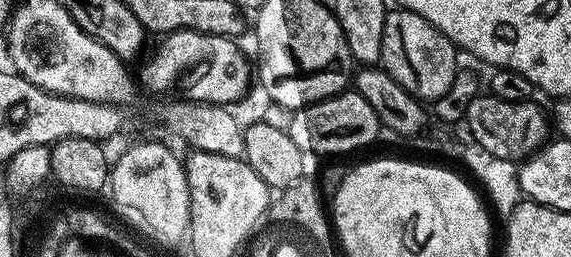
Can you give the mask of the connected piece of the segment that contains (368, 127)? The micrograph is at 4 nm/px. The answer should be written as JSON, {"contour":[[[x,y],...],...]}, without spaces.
{"contour":[[[343,91],[305,105],[293,110],[291,117],[294,118],[288,124],[288,132],[303,151],[315,149],[318,153],[350,153],[353,149],[362,149],[372,144],[378,137],[378,125],[380,129],[377,111],[357,91]]]}

